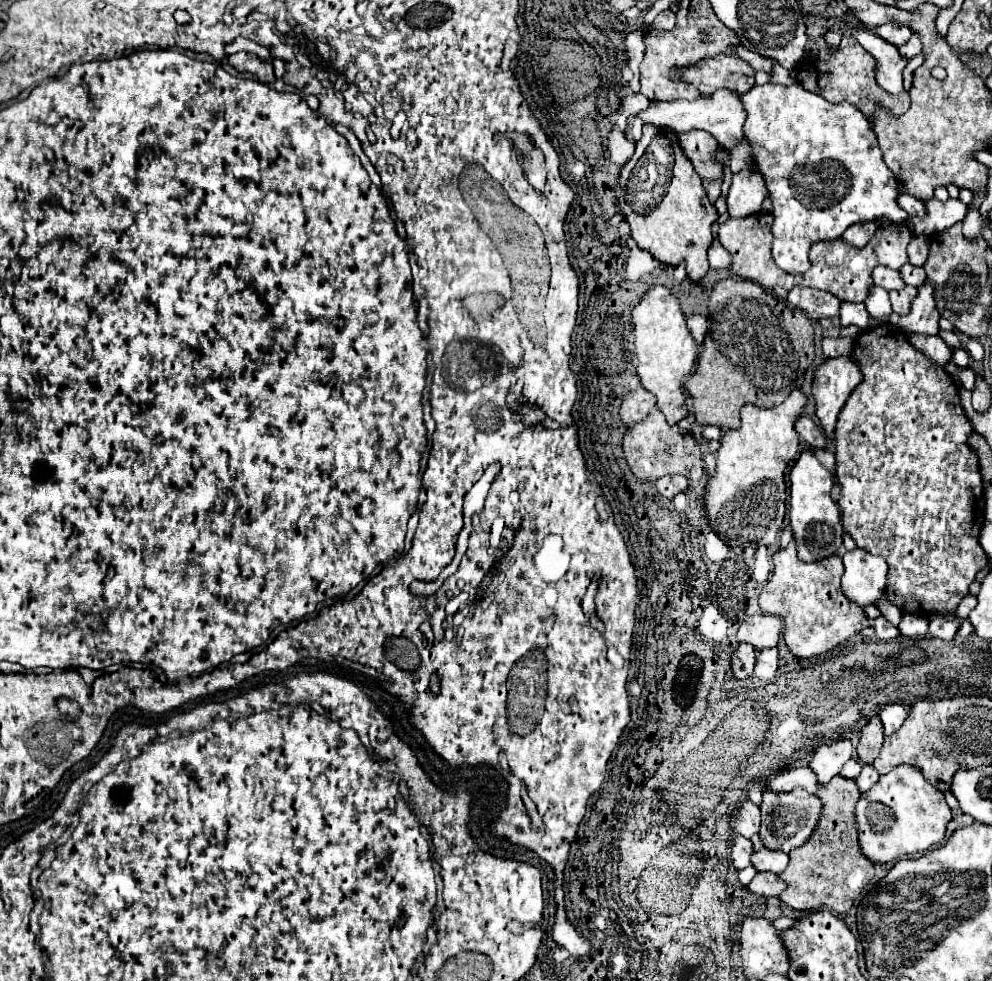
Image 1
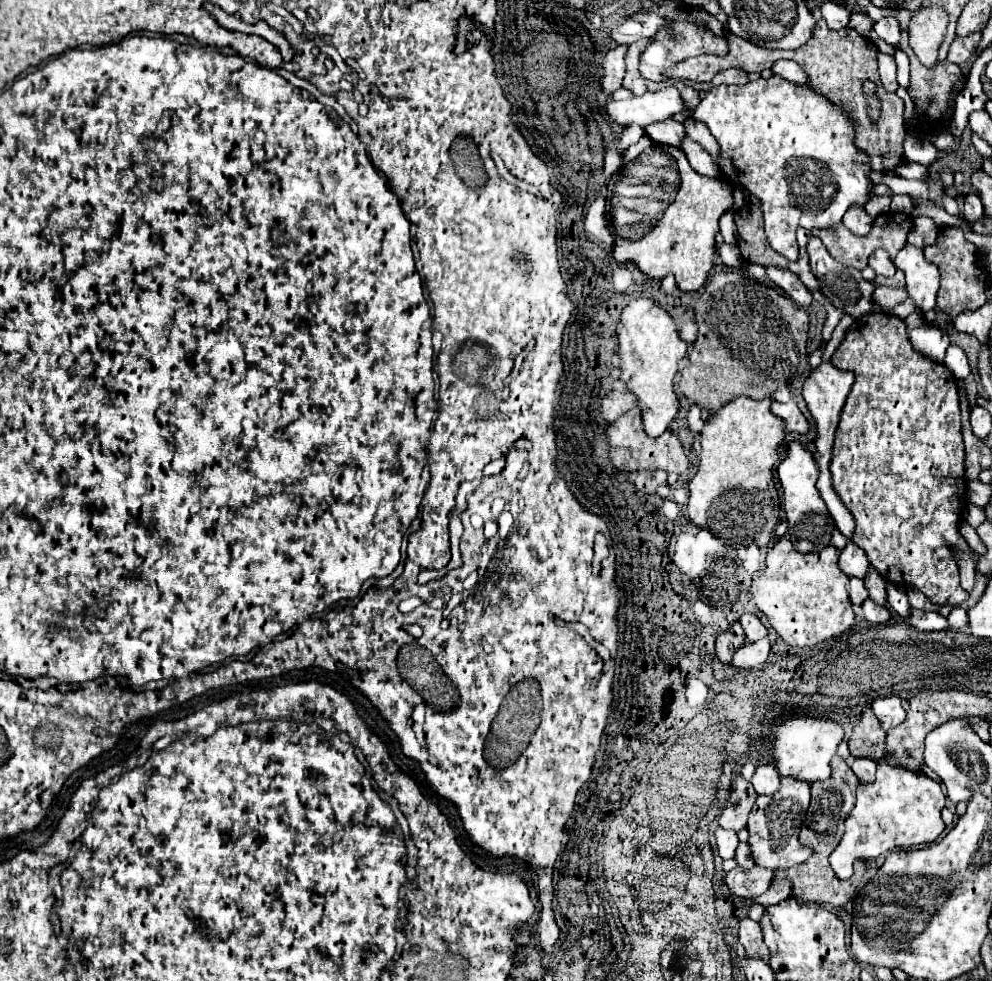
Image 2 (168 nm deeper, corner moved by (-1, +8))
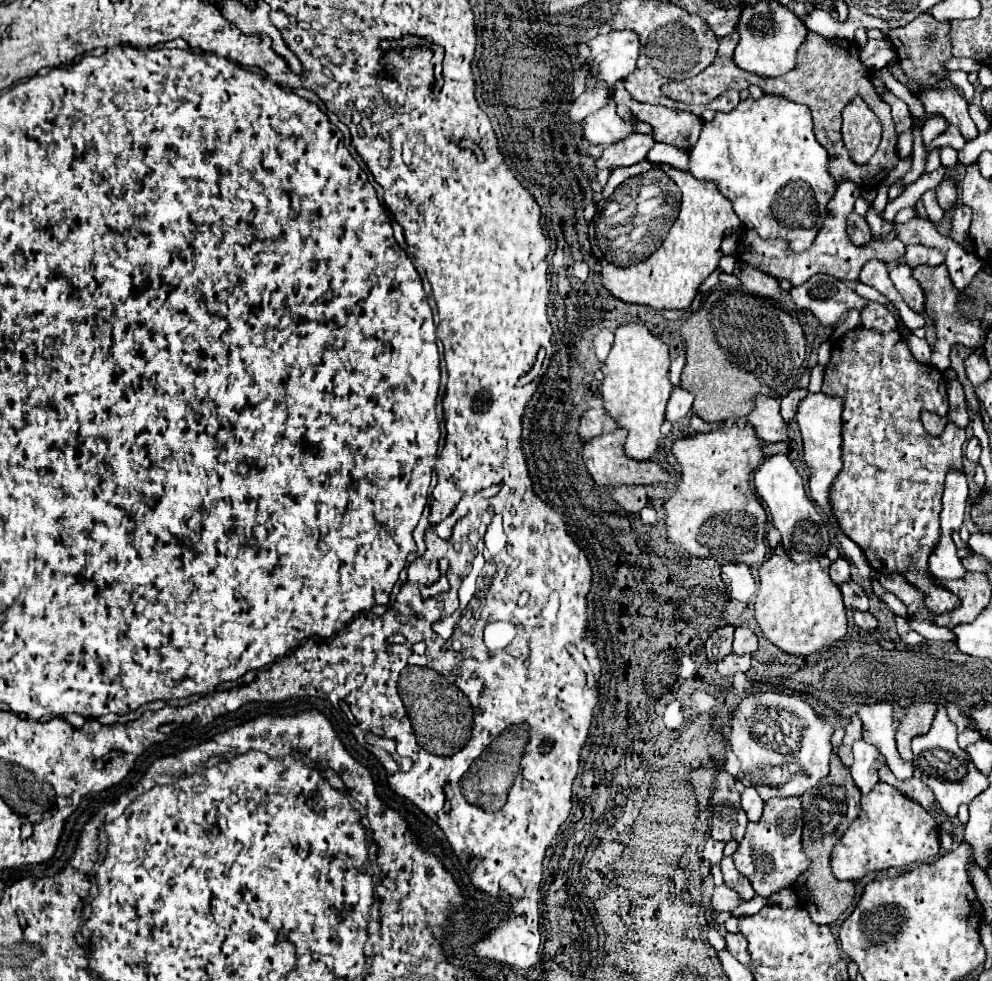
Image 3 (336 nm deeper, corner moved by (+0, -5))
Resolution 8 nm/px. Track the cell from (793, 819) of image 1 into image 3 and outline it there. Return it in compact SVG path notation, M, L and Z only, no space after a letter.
M777 797L769 799L763 809L763 817L757 823L747 825L745 839L739 843L739 849L733 853L735 867L745 875L755 893L769 897L771 893L789 887L795 879L807 871L810 860L801 847L801 829L803 829L803 811L797 797Z

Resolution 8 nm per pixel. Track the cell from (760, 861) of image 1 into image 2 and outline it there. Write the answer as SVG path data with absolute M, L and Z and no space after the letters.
M746 842L738 844L738 850L736 850L736 854L734 854L734 860L738 862L740 868L746 868L746 870L754 868L754 860L752 860L752 856L750 856L750 848L748 848Z

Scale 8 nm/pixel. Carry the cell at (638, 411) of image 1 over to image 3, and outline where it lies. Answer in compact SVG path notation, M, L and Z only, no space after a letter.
M595 407L595 409L589 409L583 413L581 423L579 423L579 435L583 441L589 441L597 435L615 431L617 427L619 427L617 421L611 415L607 415L607 411L603 407Z

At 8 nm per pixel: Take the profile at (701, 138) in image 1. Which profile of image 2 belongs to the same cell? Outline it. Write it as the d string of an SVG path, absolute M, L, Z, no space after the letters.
M676 120L656 122L654 126L646 126L644 134L658 144L670 144L670 146L680 146L680 140L686 136L684 126Z

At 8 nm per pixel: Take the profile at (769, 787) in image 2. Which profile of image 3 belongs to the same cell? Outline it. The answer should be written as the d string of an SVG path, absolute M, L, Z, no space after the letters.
M747 787L747 789L743 791L743 795L741 795L741 805L743 805L743 809L747 811L749 821L757 821L757 819L761 819L765 801L761 799L761 795L759 795L753 787Z

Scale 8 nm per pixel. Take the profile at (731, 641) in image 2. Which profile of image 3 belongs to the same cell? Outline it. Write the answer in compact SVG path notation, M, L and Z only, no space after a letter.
M723 627L723 629L717 629L717 631L713 631L709 635L709 639L705 643L705 651L707 651L709 661L719 663L719 661L723 661L731 653L733 631L735 631L735 627Z

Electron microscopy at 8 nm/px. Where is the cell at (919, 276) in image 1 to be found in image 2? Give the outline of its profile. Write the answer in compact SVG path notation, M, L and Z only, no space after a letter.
M810 238L808 242L808 256L810 256L810 268L812 268L812 274L824 284L820 286L820 292L838 308L838 310L844 310L846 314L850 314L852 318L860 318L862 314L868 314L870 310L870 296L872 296L872 290L876 286L890 286L890 288L904 288L904 276L900 272L896 272L892 278L882 278L882 276L876 276L872 282L866 282L860 274L860 270L856 268L850 268L850 266L844 266L840 262L836 262L828 250L822 246L820 238Z

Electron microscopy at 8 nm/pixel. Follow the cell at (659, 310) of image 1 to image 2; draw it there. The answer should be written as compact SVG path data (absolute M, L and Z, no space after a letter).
M632 300L620 316L618 336L618 356L620 356L620 380L638 398L642 410L642 422L648 436L660 436L668 424L674 420L680 402L674 394L672 380L678 372L680 360L686 356L688 344L680 340L676 326L668 312L664 312L652 300Z

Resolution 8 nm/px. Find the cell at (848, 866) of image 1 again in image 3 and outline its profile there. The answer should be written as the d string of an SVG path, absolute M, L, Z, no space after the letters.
M837 757L831 759L831 773L817 787L813 787L813 791L807 791L805 795L801 795L803 819L805 819L803 851L811 859L811 865L809 865L807 877L805 877L807 895L803 895L805 897L803 903L805 903L805 909L811 915L811 919L821 925L829 925L829 923L837 921L841 917L841 913L853 905L853 899L855 899L855 883L835 879L835 875L831 871L831 851L833 851L835 843L843 837L847 827L853 823L853 819L859 815L859 811L861 811L859 797L861 797L861 793L859 793L857 785L853 783L849 769Z

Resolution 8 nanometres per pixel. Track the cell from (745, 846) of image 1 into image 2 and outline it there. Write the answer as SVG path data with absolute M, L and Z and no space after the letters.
M716 828L714 832L716 836L716 848L718 848L718 854L720 858L734 858L734 850L738 846L738 838L736 838L736 832L734 830L724 830L724 828Z

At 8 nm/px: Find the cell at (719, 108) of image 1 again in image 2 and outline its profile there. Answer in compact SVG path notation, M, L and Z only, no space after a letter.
M668 86L658 92L648 92L644 96L632 96L622 102L608 100L606 102L606 116L618 126L648 126L652 122L662 122L672 118L678 112L686 114L684 102L674 86Z

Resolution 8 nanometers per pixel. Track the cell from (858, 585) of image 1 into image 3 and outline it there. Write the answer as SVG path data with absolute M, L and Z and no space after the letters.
M839 557L835 563L831 563L831 581L833 583L845 583L851 579L851 563L845 557Z

